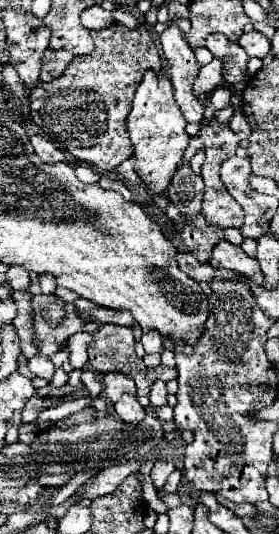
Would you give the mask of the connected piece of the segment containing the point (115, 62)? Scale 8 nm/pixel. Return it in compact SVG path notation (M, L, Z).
M116 22L106 30L92 30L90 36L96 48L88 58L74 58L60 78L30 92L30 114L40 134L56 148L70 152L94 170L108 172L134 154L124 122L144 70L162 70L162 60L144 22L138 22L134 30Z

